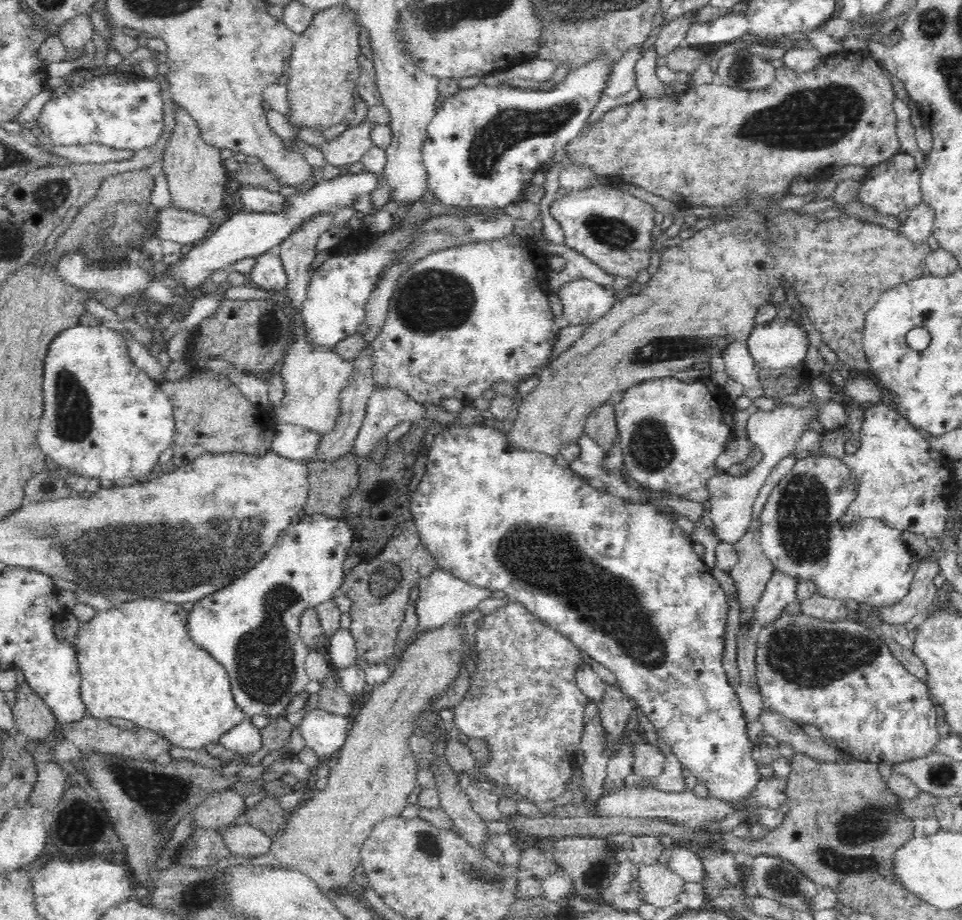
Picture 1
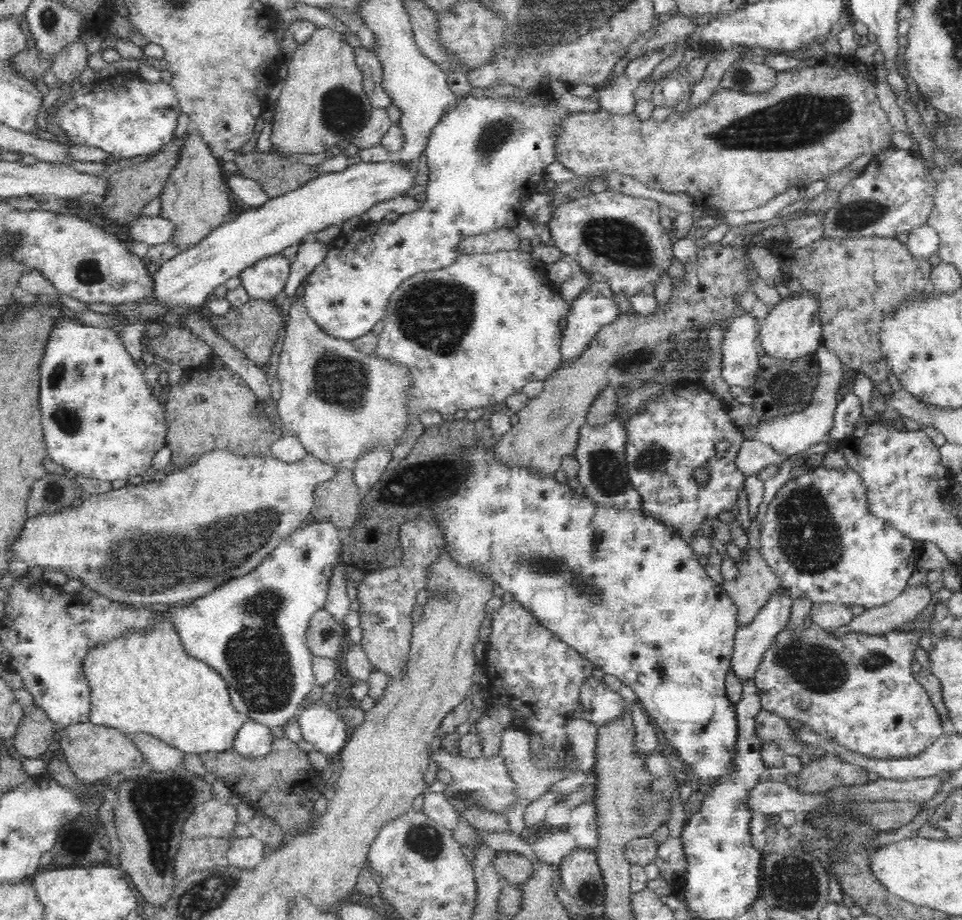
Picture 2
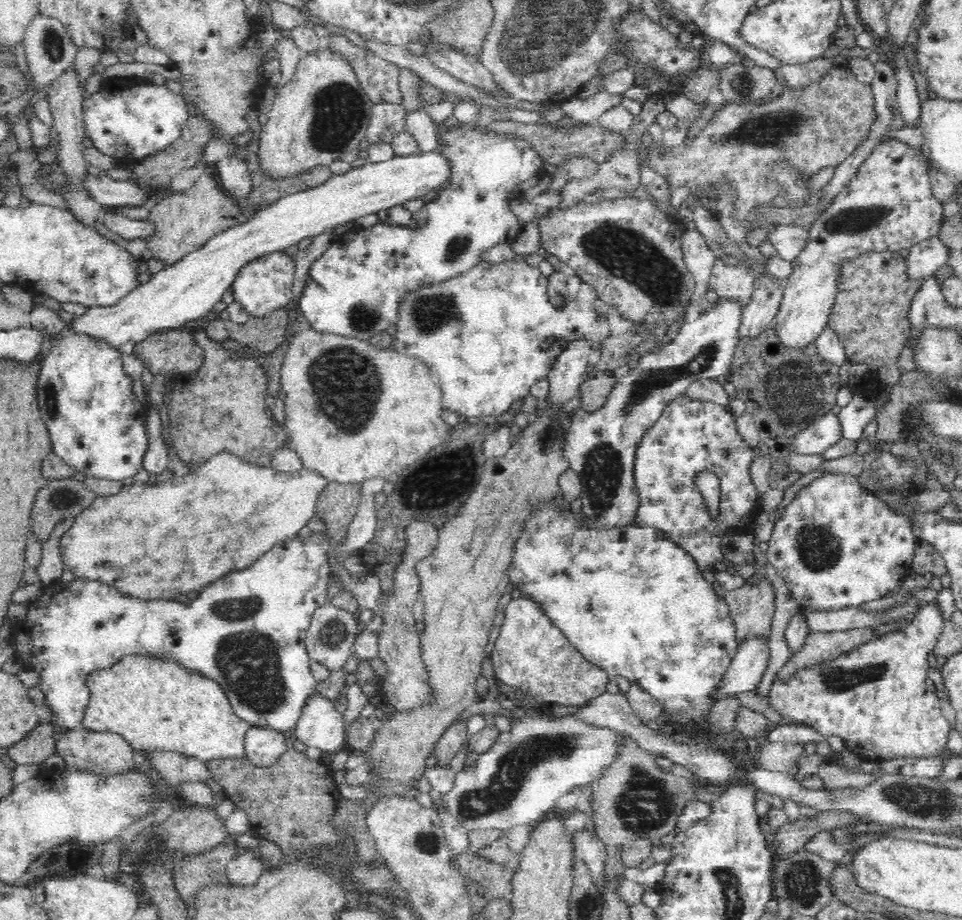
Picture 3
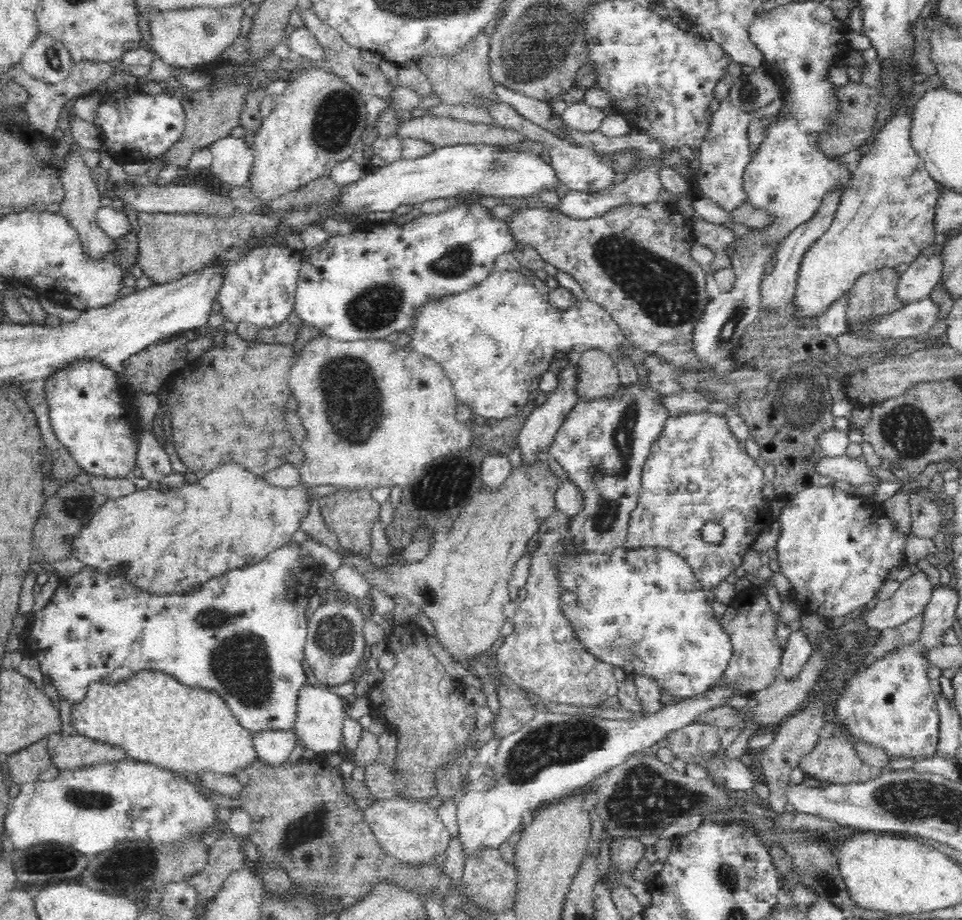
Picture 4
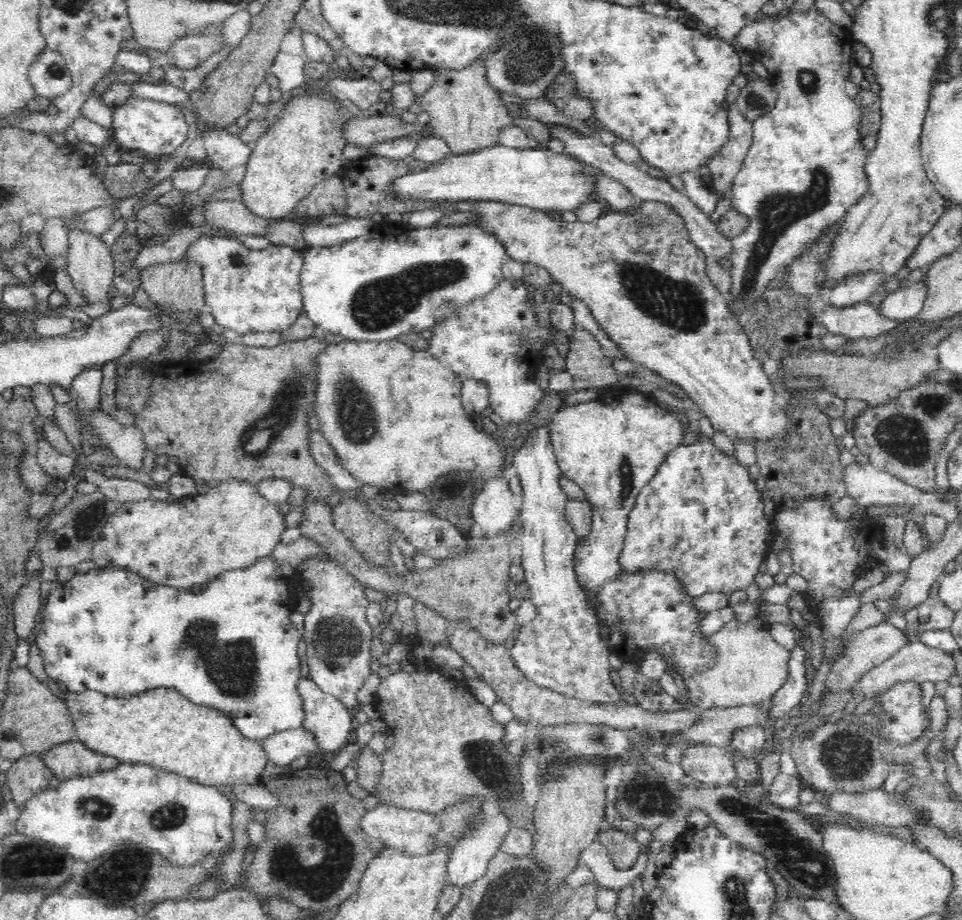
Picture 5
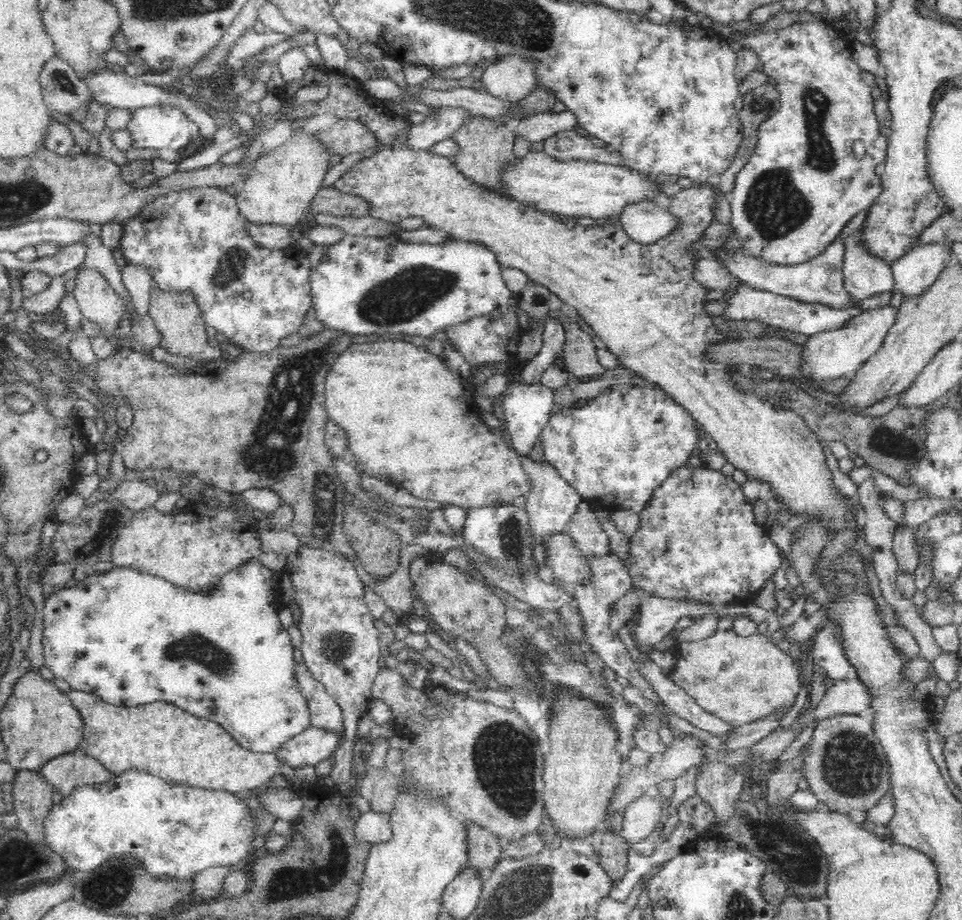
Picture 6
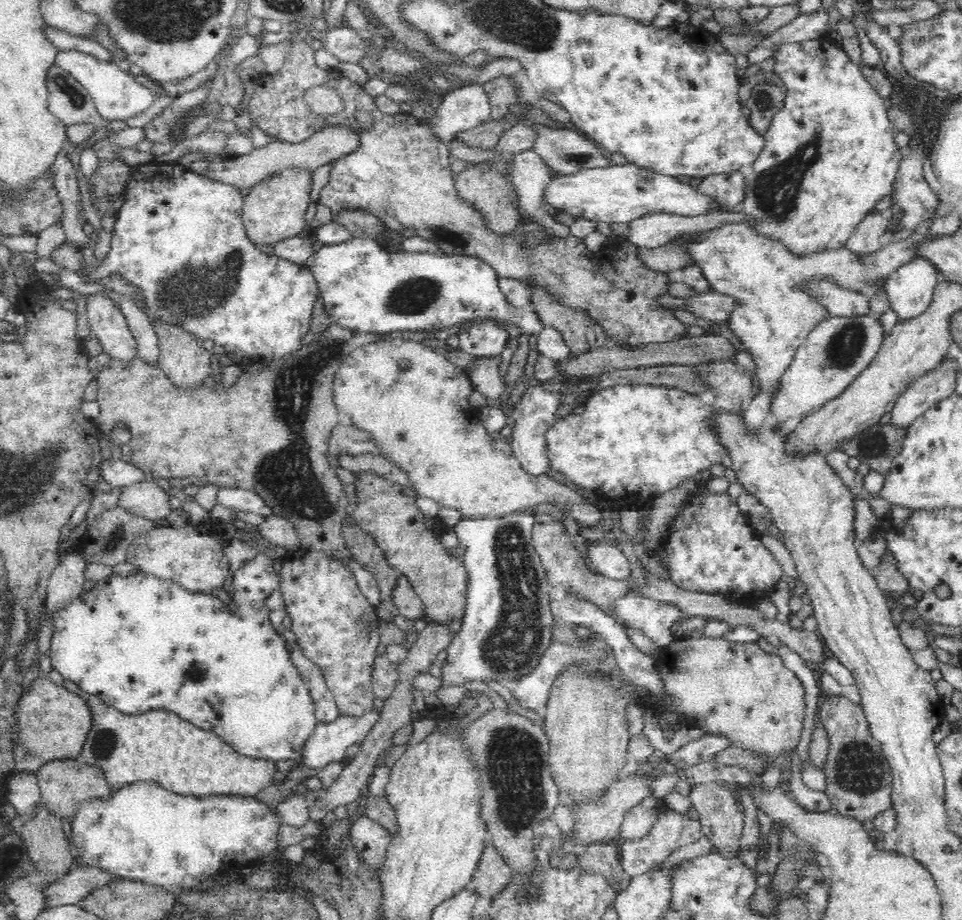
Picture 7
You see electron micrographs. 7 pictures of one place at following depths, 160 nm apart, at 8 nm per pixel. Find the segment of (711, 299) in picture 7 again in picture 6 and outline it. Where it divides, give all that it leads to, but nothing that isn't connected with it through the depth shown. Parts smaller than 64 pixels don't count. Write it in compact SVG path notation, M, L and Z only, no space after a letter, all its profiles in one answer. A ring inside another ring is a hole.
M742 283L737 286L736 292L727 300L727 314L733 320L759 320L760 322L772 325L776 328L783 328L794 332L801 332L808 336L828 330L840 330L856 316L864 314L866 309L860 306L834 308L820 303L800 302L792 297L776 294L770 291L754 289L744 286Z

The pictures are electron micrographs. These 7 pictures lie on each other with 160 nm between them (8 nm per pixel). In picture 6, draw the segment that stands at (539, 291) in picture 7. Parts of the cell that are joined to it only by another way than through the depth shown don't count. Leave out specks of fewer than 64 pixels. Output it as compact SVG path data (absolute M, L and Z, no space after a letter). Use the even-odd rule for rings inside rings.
M560 309L550 310L549 318L558 317L566 327L565 343L561 355L565 362L564 370L574 374L574 381L589 380L603 375L607 368L598 362L596 344L590 334L582 331L576 319L565 315Z

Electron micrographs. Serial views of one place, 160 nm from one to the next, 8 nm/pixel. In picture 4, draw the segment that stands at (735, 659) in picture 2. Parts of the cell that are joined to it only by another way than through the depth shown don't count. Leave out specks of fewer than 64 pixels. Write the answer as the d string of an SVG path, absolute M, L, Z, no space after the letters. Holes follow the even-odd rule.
M718 684L702 694L684 697L674 705L662 707L662 710L656 714L635 716L626 720L610 720L585 714L570 716L566 713L553 713L547 710L538 711L517 731L513 731L500 742L496 755L493 756L494 764L490 764L491 774L494 774L490 780L494 780L494 786L478 789L476 786L470 786L458 796L457 823L466 856L472 851L484 847L492 846L498 849L512 836L515 830L522 827L524 814L533 814L534 816L542 806L551 805L552 802L562 801L563 798L583 792L584 788L592 781L600 781L609 770L627 762L634 752L653 750L664 743L667 734L698 721L702 714L706 714L714 708L728 704L734 693L735 686L733 684Z

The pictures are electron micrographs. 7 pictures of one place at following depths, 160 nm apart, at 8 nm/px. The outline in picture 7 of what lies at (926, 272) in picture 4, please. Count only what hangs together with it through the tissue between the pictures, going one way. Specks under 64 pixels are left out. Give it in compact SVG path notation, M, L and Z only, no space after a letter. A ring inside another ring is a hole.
M875 314L856 315L855 317L828 316L822 319L796 349L789 367L778 382L778 394L771 400L771 411L778 420L778 426L782 426L789 419L804 420L808 414L820 410L825 402L831 401L832 398L836 398L836 395L843 393L860 372L870 366L883 342L884 328Z

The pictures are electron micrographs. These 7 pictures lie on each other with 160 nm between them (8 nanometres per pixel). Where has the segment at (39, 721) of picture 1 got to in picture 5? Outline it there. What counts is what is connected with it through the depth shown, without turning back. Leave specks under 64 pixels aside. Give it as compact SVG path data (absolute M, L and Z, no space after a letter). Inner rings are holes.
M24 754L12 763L7 772L7 785L11 796L20 807L34 793L48 787L53 772L43 760L43 754Z

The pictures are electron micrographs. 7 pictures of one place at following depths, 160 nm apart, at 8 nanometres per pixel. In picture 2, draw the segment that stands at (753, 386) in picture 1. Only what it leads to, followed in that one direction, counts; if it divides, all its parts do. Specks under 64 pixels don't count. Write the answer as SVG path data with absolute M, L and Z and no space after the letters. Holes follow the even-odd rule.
M746 312L734 318L725 332L721 375L730 386L754 386L758 382L757 330L757 322Z

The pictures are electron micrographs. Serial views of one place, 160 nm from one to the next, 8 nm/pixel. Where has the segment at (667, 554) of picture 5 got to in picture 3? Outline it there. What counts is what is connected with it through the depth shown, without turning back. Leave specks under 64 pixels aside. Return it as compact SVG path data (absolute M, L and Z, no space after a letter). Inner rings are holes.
M687 394L680 395L678 398L675 398L672 402L669 402L665 408L664 412L656 422L652 423L651 427L648 427L648 430L645 430L643 437L638 441L638 446L635 450L635 459L633 464L633 475L636 483L637 492L639 493L639 508L637 510L637 515L634 520L634 524L642 526L653 526L660 528L664 531L664 534L668 539L675 542L678 546L682 547L685 551L688 551L695 558L696 564L700 567L700 571L705 572L714 571L714 564L716 562L723 561L723 554L721 551L721 541L728 534L728 530L734 530L736 532L746 532L750 530L752 519L748 518L748 514L753 514L753 516L760 510L760 494L757 491L756 485L751 479L751 474L749 473L749 466L751 462L756 458L756 453L754 453L753 447L748 445L746 441L740 436L740 433L737 431L735 418L730 413L730 410L727 405L719 405L715 402L703 401L700 399L693 399L688 397ZM704 469L710 469L719 476L719 514L716 517L711 517L708 507L704 504L702 495L696 490L696 487L693 485L693 478L697 472L703 471Z

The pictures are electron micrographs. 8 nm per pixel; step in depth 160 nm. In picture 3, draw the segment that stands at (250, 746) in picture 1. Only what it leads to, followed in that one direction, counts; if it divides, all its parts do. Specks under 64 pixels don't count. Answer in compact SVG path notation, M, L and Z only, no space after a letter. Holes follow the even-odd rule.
M251 726L244 735L245 757L254 766L272 766L287 750L286 738L289 733L283 733L268 727Z

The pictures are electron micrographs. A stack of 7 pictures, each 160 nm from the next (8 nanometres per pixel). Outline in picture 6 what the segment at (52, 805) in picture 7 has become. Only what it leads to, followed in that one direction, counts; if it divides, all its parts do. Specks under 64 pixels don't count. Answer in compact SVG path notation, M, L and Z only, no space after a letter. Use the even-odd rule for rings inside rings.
M81 749L60 754L45 762L40 769L44 777L54 785L54 790L63 797L70 794L75 786L101 783L116 775L103 762L88 756Z

